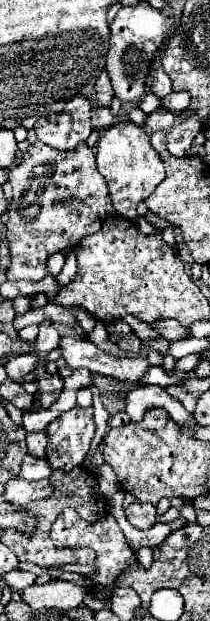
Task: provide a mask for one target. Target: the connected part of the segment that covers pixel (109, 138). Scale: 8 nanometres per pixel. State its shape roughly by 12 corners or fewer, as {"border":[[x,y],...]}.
{"border":[[119,122],[97,142],[113,208],[137,204],[165,178],[143,126]]}

